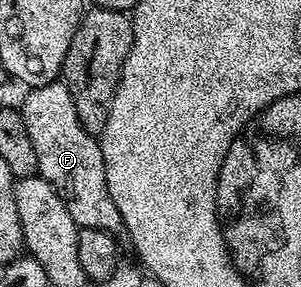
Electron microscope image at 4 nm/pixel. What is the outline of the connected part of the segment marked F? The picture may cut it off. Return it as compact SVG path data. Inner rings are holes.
M62 82L35 86L28 92L31 93L21 103L21 111L33 150L37 150L38 175L44 176L55 187L73 222L80 228L122 233L123 219L105 182L105 158L101 154L101 146L98 139L90 136L85 126L81 126L77 106L73 106L73 94L69 94Z

